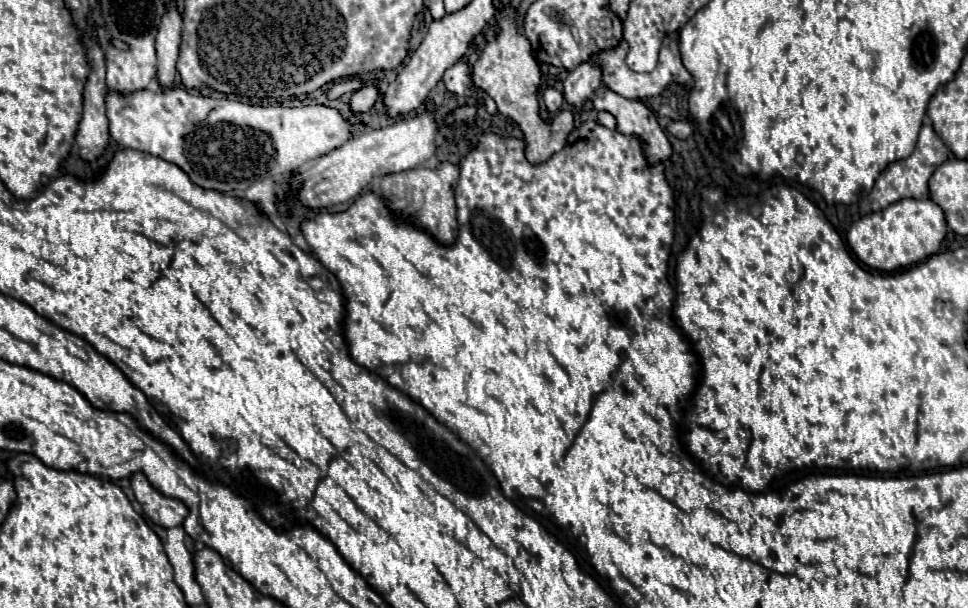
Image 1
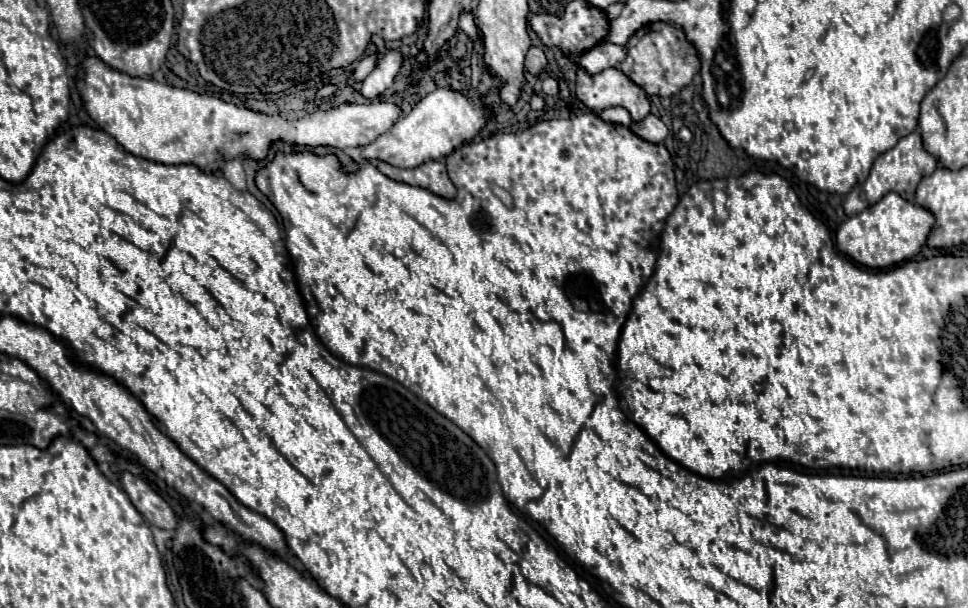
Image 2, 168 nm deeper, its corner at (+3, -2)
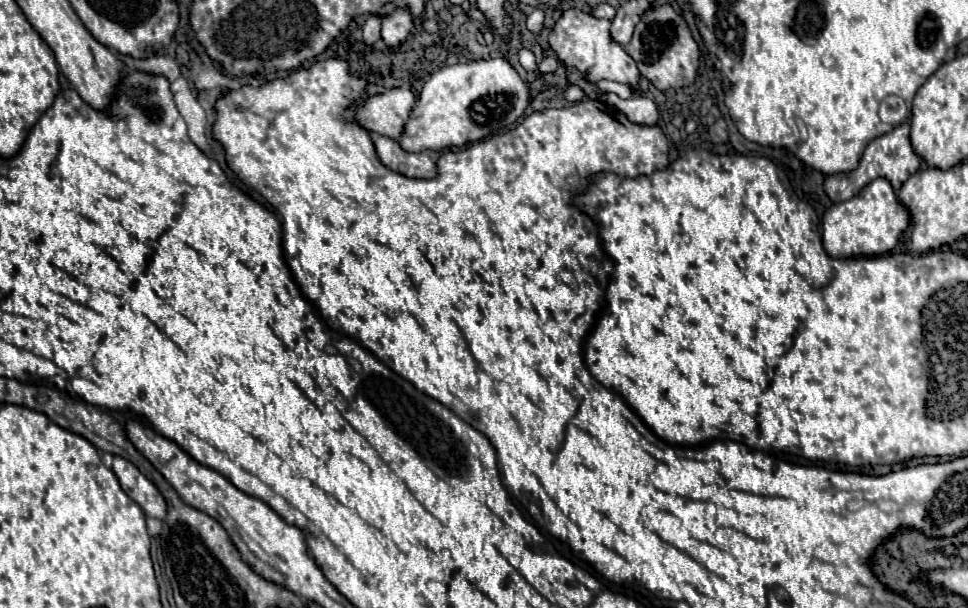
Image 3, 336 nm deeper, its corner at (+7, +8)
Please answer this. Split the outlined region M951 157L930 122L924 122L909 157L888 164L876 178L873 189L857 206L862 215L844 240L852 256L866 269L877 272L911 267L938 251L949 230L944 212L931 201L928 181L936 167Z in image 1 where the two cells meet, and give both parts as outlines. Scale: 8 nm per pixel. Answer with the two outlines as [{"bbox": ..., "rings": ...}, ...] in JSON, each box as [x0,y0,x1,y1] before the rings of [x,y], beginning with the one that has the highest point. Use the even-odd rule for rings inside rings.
[{"bbox":[857,122,951,215],"rings":[[[924,122],[917,136],[917,143],[909,157],[888,164],[876,178],[873,189],[857,206],[861,215],[878,212],[891,203],[904,198],[927,198],[929,196],[928,181],[936,167],[951,157],[942,139],[938,137],[930,122]]]},{"bbox":[844,198,948,271],"rings":[[[904,198],[878,212],[862,215],[852,224],[844,240],[852,256],[866,269],[896,271],[918,264],[940,251],[948,230],[944,212],[930,198]]]}]

